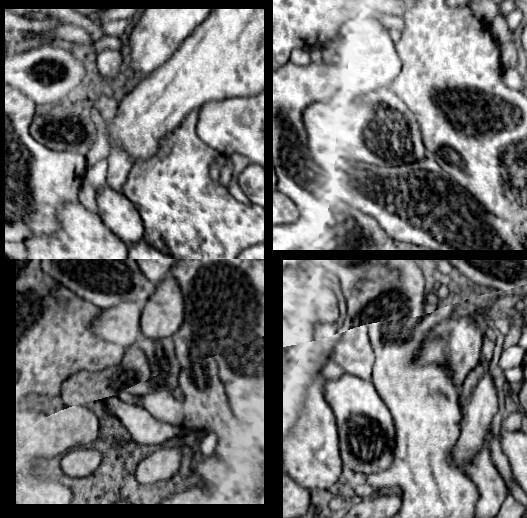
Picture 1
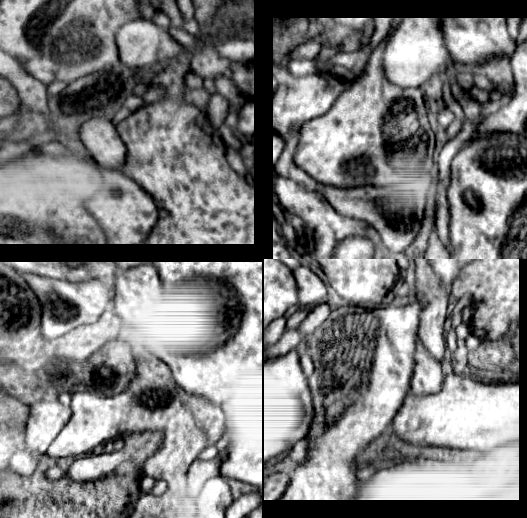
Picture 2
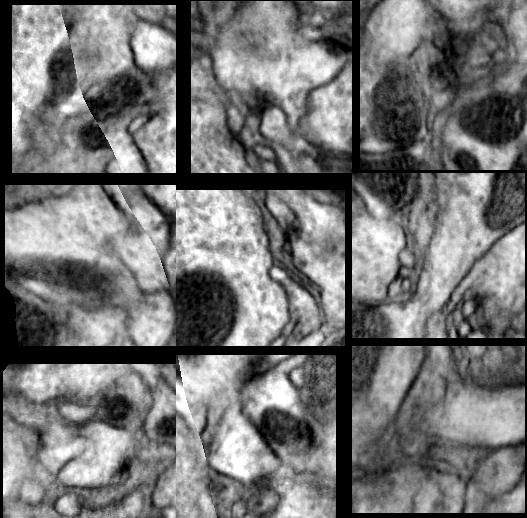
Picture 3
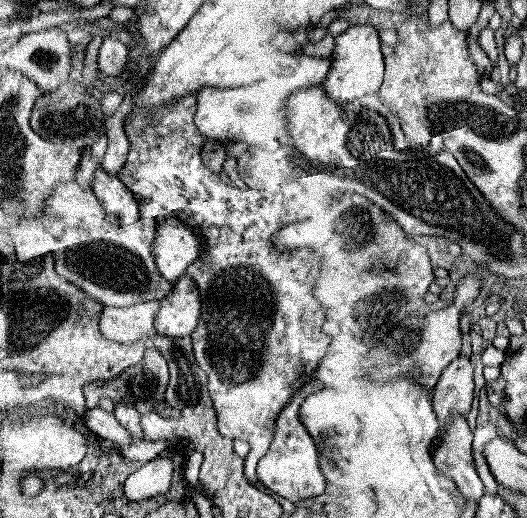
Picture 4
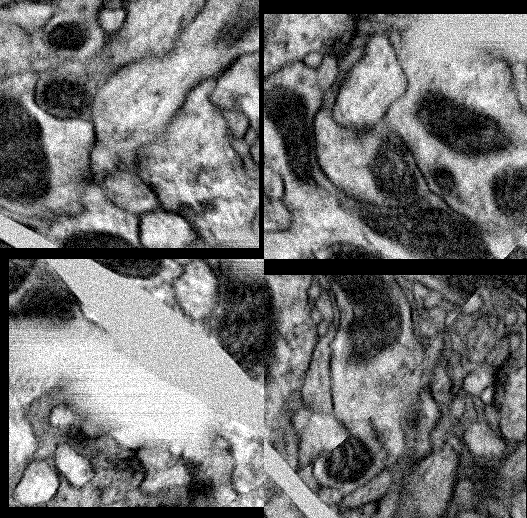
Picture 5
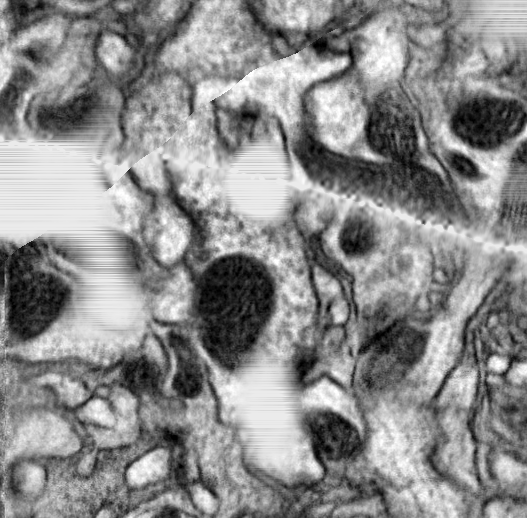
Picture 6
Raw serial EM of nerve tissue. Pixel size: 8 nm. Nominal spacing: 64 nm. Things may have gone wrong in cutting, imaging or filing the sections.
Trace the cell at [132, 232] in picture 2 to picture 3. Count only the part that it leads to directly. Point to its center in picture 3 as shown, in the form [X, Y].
[147, 250]

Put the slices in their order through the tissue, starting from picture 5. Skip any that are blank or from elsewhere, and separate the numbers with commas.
5, 1, 4, 6, 3, 2

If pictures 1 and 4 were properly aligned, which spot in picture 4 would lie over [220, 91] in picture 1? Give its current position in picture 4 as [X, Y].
[220, 82]

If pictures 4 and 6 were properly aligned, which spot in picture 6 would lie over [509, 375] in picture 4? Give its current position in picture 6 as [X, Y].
[512, 383]

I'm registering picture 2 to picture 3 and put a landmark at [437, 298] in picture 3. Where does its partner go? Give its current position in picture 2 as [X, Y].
[436, 301]

